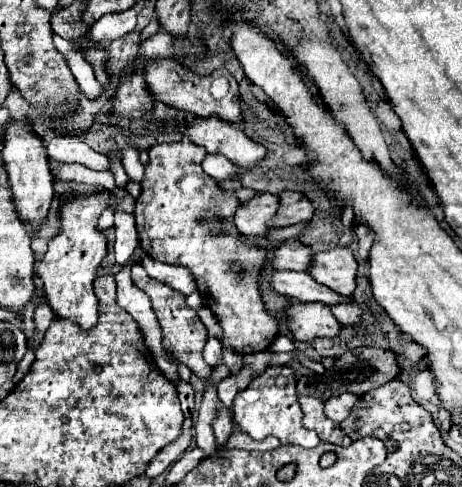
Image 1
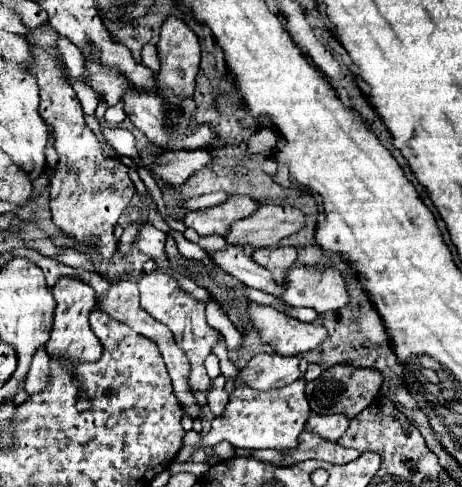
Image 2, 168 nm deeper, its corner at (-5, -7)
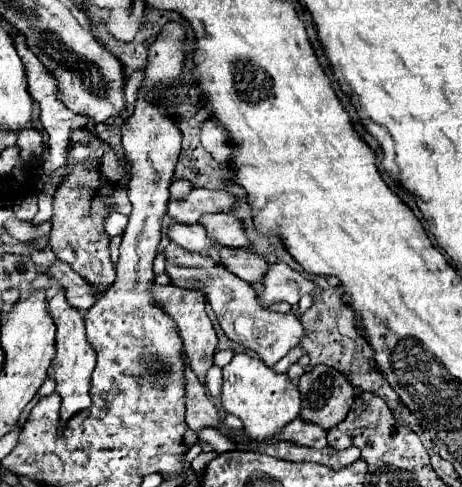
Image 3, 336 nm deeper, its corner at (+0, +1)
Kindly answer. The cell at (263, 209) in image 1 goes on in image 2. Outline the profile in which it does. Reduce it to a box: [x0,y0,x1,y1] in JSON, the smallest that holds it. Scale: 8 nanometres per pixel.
[182,196,260,236]

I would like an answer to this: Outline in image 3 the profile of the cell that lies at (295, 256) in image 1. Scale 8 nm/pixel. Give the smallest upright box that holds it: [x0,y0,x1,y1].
[219,248,269,284]

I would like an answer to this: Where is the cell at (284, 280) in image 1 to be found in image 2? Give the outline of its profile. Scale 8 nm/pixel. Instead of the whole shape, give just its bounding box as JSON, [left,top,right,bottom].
[208,246,284,296]

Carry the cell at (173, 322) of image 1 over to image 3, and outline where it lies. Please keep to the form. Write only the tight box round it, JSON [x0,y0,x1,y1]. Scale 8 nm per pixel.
[149,282,217,380]

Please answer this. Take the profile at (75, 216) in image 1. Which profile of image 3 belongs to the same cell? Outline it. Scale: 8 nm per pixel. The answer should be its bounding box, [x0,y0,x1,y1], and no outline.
[47,288,95,424]

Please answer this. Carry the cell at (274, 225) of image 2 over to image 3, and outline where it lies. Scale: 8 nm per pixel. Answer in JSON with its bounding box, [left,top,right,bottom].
[199,212,249,248]

